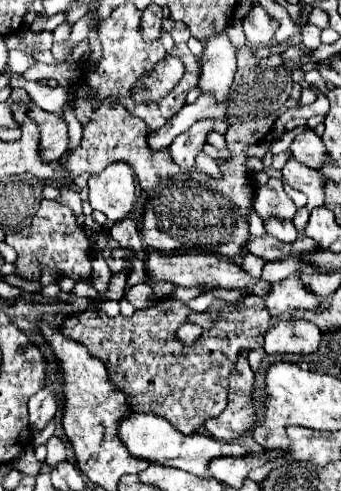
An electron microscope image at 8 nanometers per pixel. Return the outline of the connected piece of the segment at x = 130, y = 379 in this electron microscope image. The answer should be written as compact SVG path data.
M246 297L242 309L234 309L226 301L216 299L210 309L220 309L224 319L204 329L194 345L182 345L176 339L176 331L186 323L190 311L184 303L172 299L160 299L156 307L136 311L132 319L110 319L98 309L70 315L62 333L82 343L90 355L108 367L112 383L126 393L134 413L164 417L180 433L192 435L206 419L226 409L228 375L234 369L238 353L242 349L262 347L264 333L274 319L260 297Z

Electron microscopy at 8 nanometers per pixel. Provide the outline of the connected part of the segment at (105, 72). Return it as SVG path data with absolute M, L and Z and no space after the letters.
M132 3L120 5L112 11L110 17L99 26L98 35L101 40L102 58L98 69L84 71L84 81L88 81L96 91L98 97L105 99L114 97L134 115L138 105L131 98L131 88L141 77L153 71L156 64L167 56L163 45L156 43L144 43L140 37L140 15Z

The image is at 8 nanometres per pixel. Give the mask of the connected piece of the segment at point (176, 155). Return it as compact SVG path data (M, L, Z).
M215 118L202 119L196 125L192 125L186 133L178 135L174 139L174 143L168 147L172 159L180 165L180 167L192 167L194 165L194 157L200 153L204 141L206 141L206 133L213 130L224 135L227 131L228 124L225 121Z

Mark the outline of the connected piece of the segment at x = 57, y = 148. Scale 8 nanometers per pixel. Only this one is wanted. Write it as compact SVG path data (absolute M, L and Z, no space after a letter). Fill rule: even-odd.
M32 105L28 111L30 119L40 125L42 141L40 141L40 157L42 161L56 161L68 149L68 125L62 117Z

